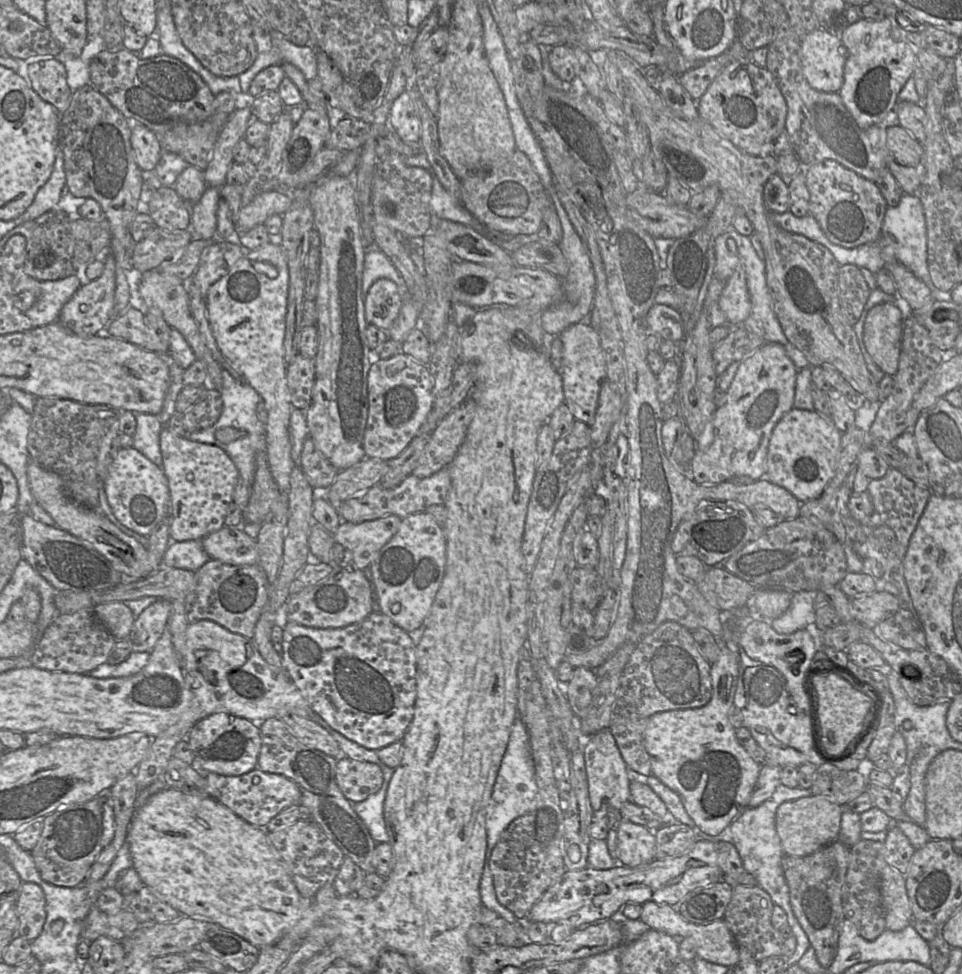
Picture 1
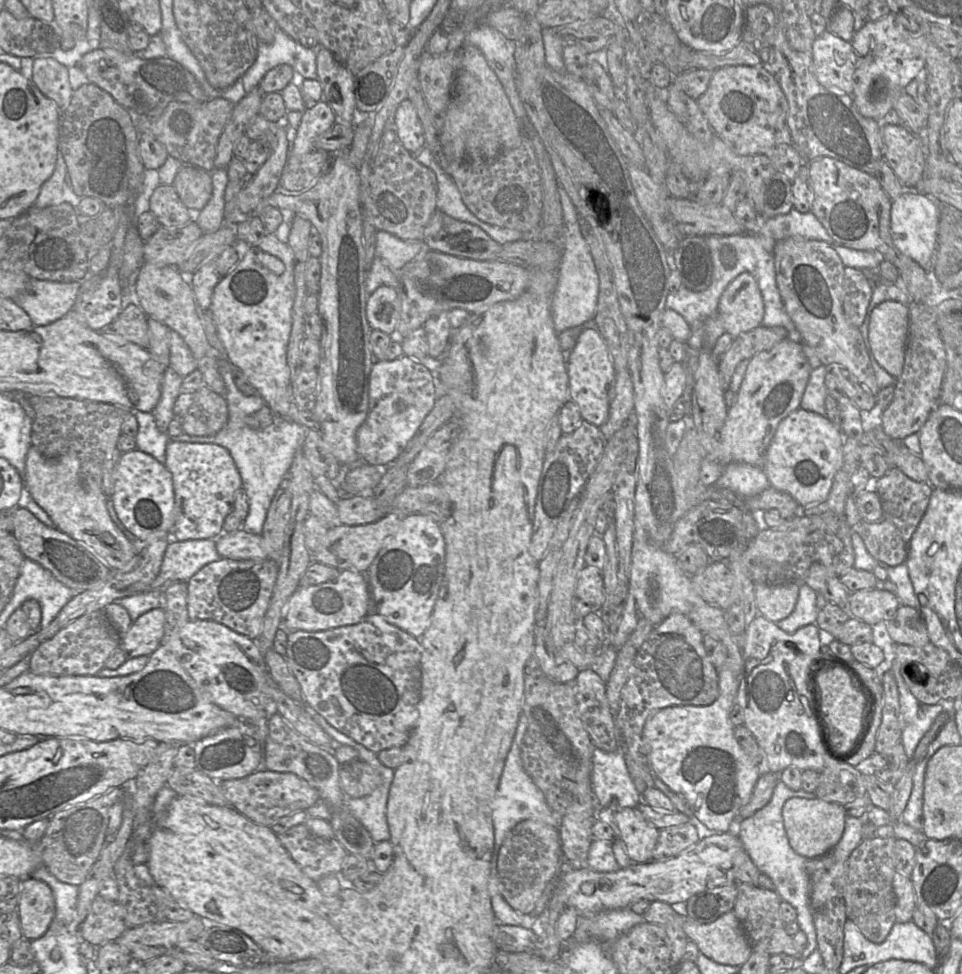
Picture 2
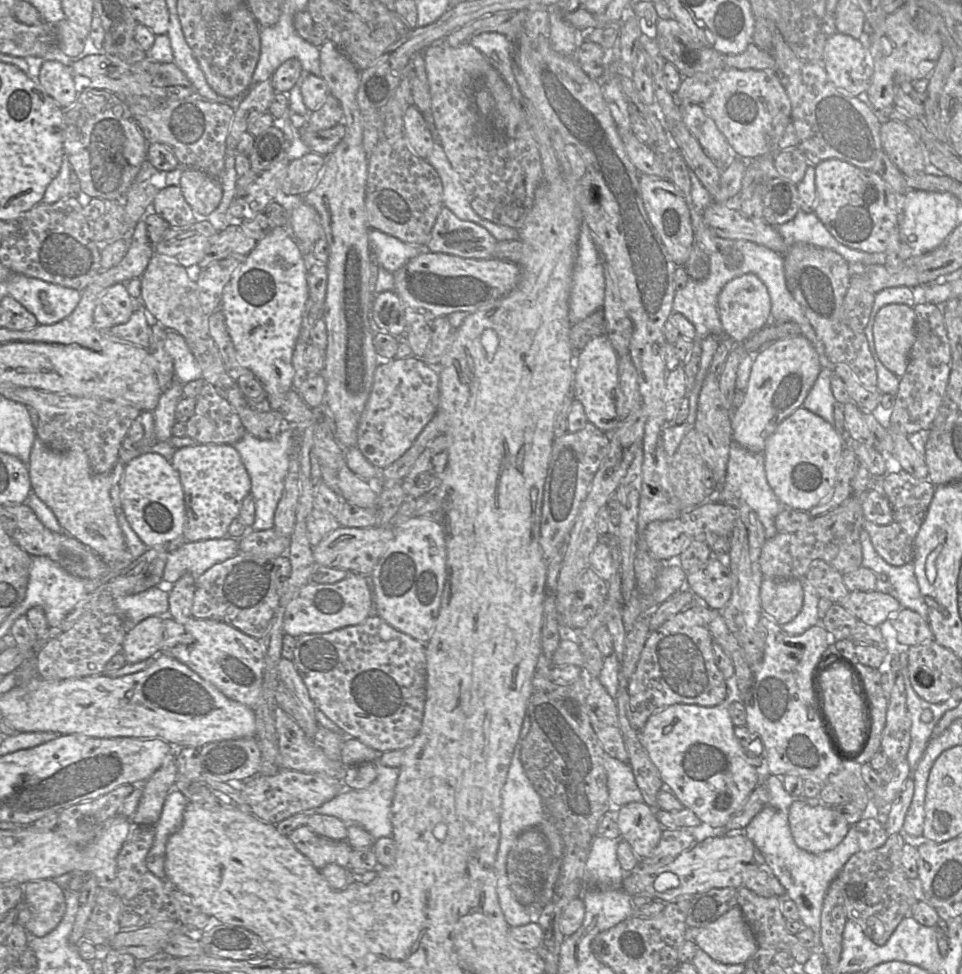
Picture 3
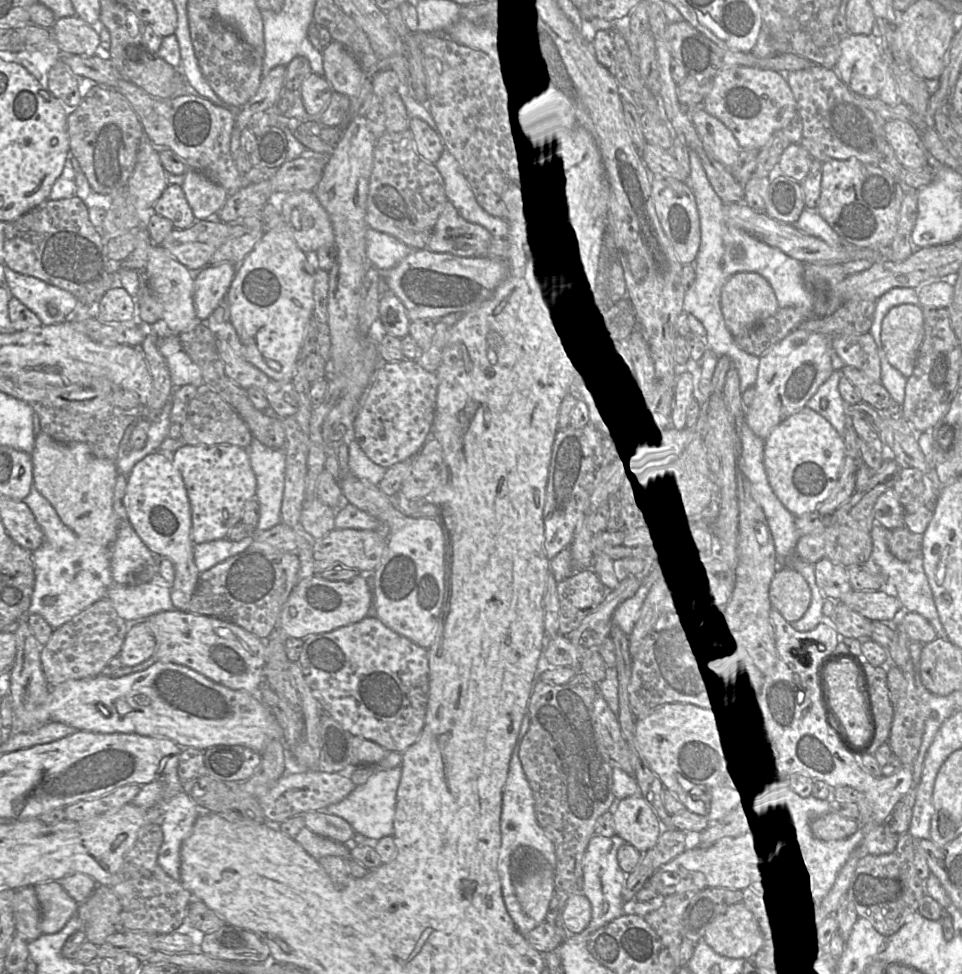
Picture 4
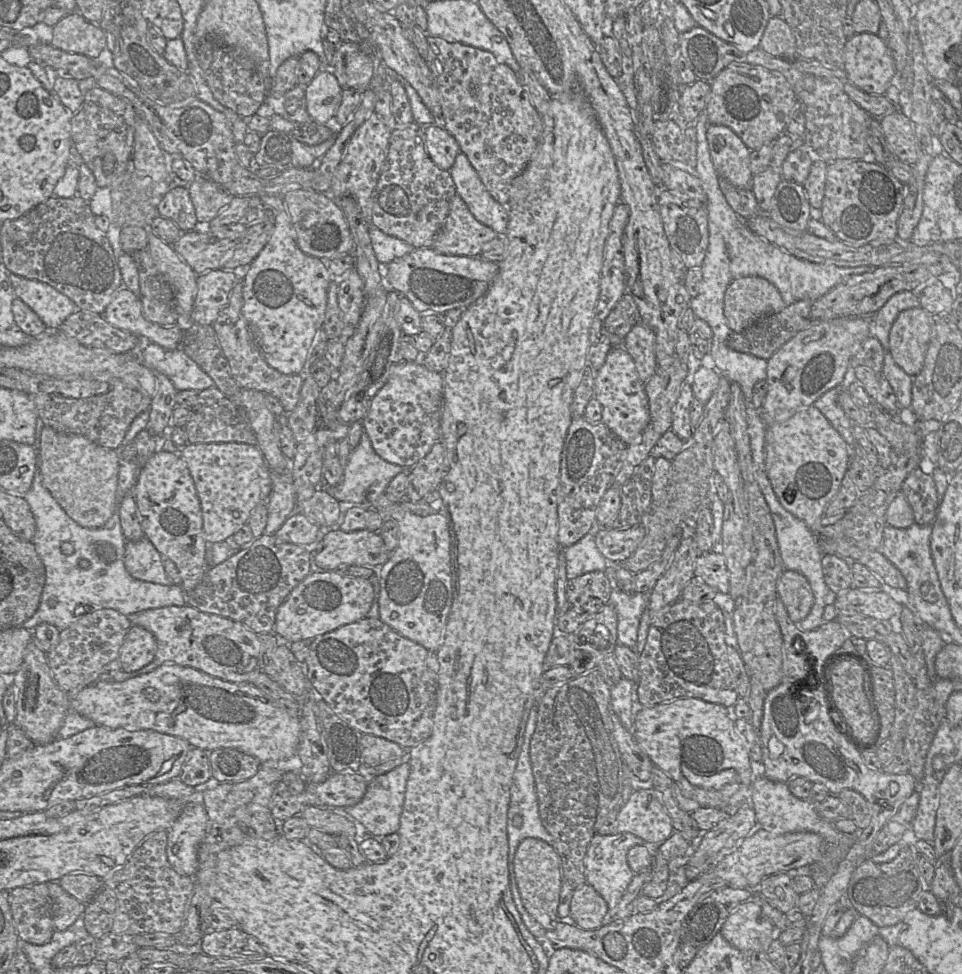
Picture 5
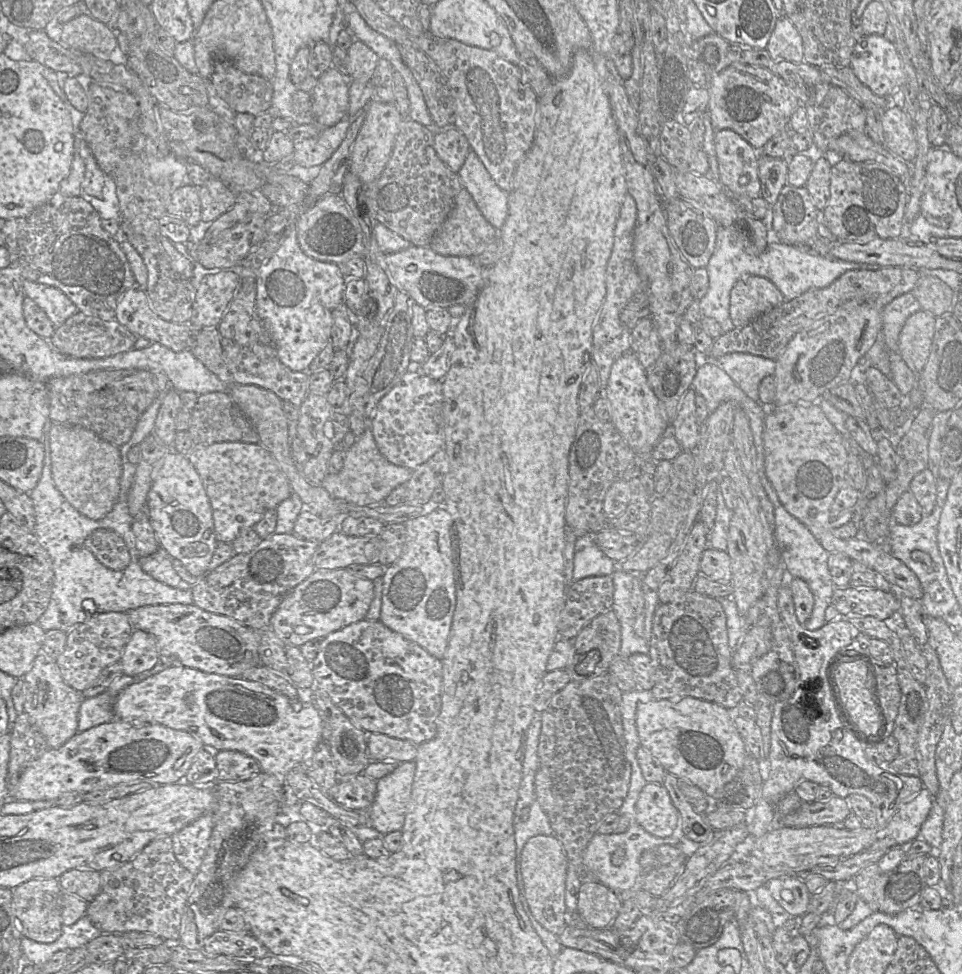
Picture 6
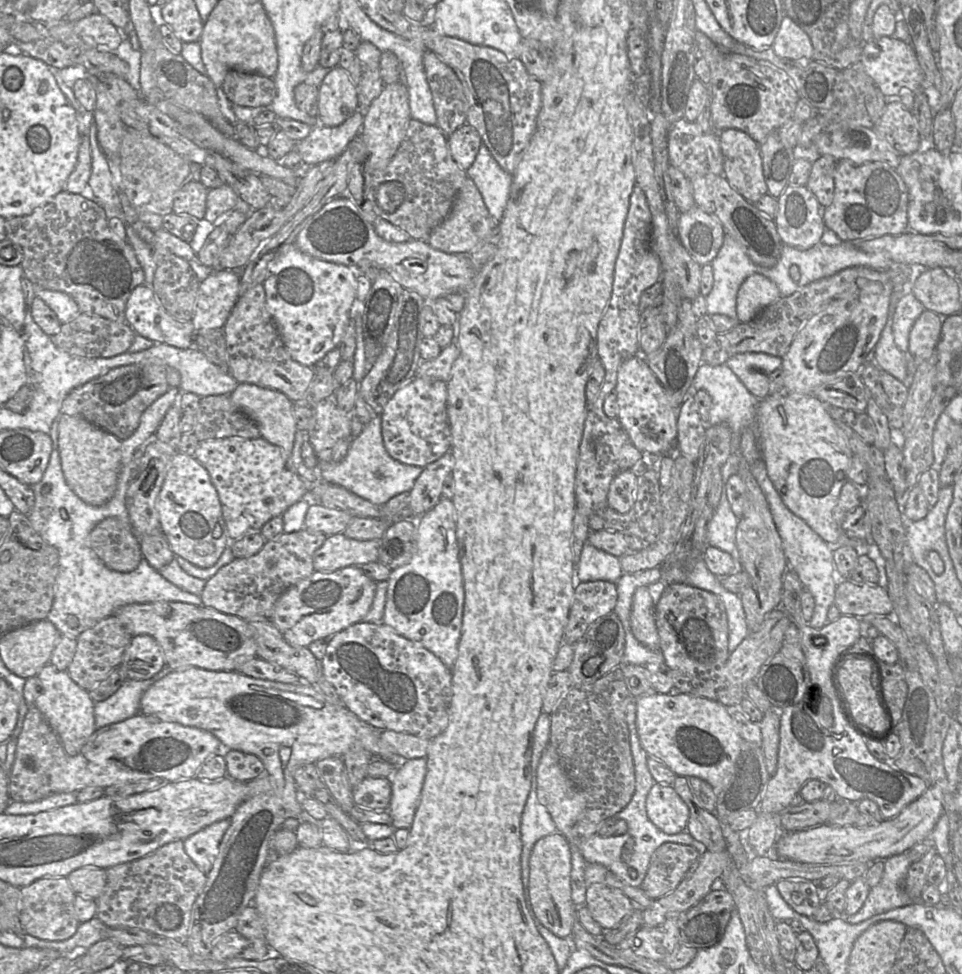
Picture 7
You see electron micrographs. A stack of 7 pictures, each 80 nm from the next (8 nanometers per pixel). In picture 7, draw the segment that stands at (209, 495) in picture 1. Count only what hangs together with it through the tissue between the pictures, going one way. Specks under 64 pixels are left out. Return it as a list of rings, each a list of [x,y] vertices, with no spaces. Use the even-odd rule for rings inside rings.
[[[262,437],[201,441],[193,456],[207,470],[218,493],[230,543],[250,531],[260,531],[271,518],[282,516],[294,503],[308,499],[310,485],[294,471],[291,456]]]

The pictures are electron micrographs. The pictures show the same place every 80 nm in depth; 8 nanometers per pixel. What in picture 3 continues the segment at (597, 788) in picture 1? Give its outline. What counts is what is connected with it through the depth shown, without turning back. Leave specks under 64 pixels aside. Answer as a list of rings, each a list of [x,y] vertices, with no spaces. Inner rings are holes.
[[[613,757],[604,762],[607,772],[607,788],[613,808],[631,802],[643,802],[641,791],[635,781],[630,765]]]

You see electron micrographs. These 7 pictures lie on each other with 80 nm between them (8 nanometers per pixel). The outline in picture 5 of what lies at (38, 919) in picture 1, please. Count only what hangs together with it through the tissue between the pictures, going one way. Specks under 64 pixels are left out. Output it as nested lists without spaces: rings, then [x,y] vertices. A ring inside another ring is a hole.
[[[47,882],[56,931],[71,926],[85,910],[85,904],[67,893],[57,882]]]

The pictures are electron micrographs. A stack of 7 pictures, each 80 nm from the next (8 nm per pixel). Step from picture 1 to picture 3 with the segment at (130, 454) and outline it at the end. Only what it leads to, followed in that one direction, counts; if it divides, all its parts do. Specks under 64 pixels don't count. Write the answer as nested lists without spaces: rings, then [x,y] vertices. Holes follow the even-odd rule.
[[[142,453],[124,465],[120,509],[147,548],[170,552],[185,542],[183,489],[177,471],[160,454]]]

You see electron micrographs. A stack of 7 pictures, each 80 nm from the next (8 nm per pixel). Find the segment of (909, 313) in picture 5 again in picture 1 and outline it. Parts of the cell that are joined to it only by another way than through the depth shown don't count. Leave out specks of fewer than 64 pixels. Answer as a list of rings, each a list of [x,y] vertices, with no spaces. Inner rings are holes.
[[[894,303],[878,304],[867,314],[864,345],[885,375],[894,376],[898,371],[904,319],[904,314]]]

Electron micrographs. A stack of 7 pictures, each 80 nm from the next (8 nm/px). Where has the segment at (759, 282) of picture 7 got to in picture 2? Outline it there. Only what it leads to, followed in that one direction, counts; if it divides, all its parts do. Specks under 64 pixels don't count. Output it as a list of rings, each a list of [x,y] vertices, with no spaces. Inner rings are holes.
[[[739,274],[724,289],[718,303],[718,314],[723,320],[725,332],[733,338],[761,326],[764,302],[752,274]]]

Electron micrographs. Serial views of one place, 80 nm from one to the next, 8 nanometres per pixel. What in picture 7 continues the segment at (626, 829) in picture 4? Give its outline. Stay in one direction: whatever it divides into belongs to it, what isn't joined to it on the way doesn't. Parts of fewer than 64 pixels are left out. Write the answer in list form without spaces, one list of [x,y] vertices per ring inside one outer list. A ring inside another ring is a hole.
[[[654,783],[646,799],[649,820],[666,834],[686,830],[689,808],[672,785]]]

